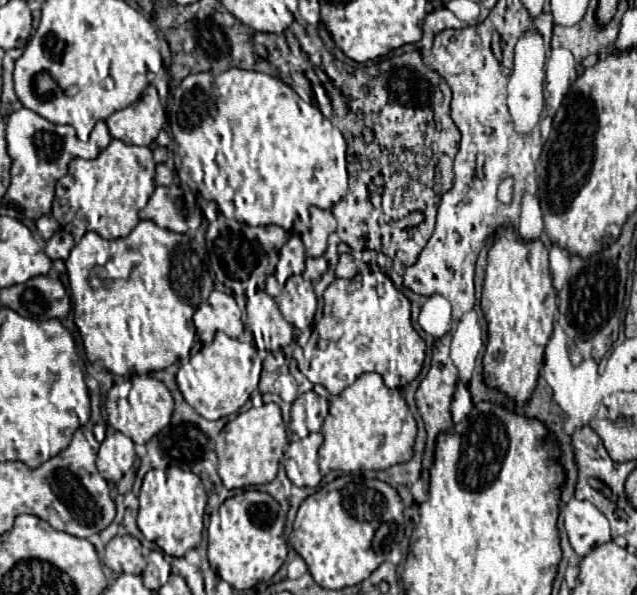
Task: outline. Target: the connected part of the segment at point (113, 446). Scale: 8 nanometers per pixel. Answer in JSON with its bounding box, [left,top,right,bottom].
[97,432,135,484]

